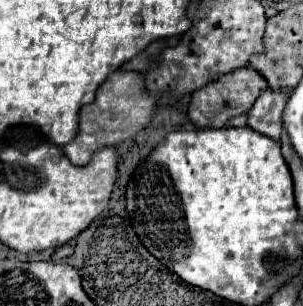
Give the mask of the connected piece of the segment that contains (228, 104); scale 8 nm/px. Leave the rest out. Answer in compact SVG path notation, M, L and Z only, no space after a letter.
M243 66L243 68L237 68L229 74L225 74L223 78L215 80L215 82L209 82L205 88L197 90L191 98L191 104L189 104L189 110L187 110L187 116L189 120L199 126L199 128L221 128L227 124L229 118L233 116L239 116L239 114L245 114L249 112L249 108L253 106L253 102L259 98L259 94L263 90L267 90L267 80L253 68L249 66Z

